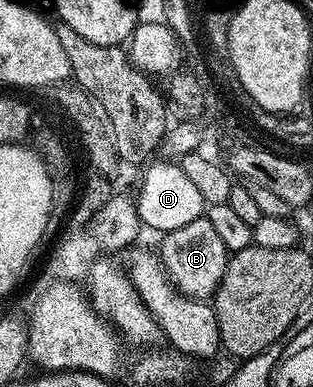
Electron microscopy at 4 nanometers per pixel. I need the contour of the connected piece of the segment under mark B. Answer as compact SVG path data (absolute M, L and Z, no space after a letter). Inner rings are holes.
M205 215L192 219L192 223L184 223L184 227L176 227L176 231L161 234L162 249L160 256L170 282L186 297L197 301L213 298L220 287L220 279L224 279L228 250L216 235L212 223L208 223Z

